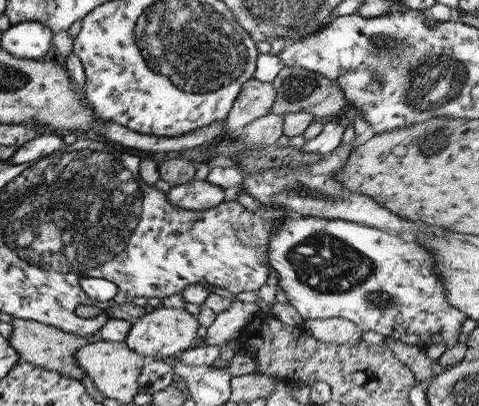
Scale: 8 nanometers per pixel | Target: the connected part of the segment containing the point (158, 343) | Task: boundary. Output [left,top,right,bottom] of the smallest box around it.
[123,305,199,360]

